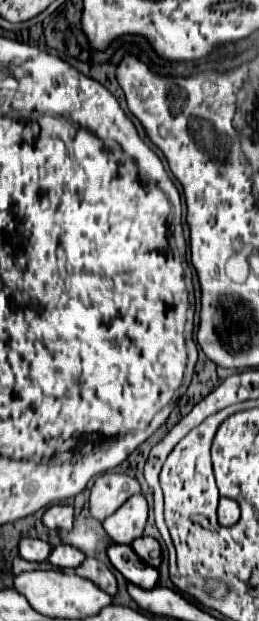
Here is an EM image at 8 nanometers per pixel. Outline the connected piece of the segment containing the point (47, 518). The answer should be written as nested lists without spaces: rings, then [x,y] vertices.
[[[53,505],[45,511],[43,523],[49,529],[65,529],[69,531],[73,527],[73,507],[71,505]]]

